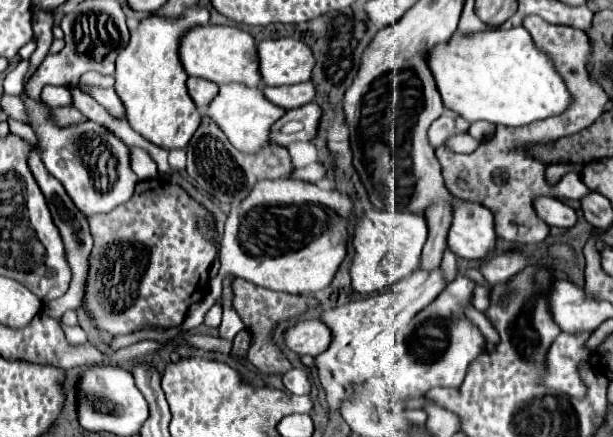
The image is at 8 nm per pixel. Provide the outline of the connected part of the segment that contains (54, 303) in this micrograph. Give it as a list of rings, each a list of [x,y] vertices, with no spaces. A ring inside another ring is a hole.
[[[33,150],[31,152],[31,158],[29,158],[29,168],[39,184],[39,188],[43,190],[45,198],[47,198],[47,204],[49,204],[49,210],[53,214],[53,222],[55,226],[59,228],[59,234],[63,238],[63,244],[65,244],[65,254],[67,254],[67,262],[71,266],[71,272],[73,272],[73,280],[71,280],[71,286],[67,290],[65,296],[57,298],[57,300],[51,300],[43,306],[43,312],[55,320],[59,320],[69,308],[73,310],[85,310],[85,288],[87,288],[87,278],[89,278],[89,256],[91,256],[91,250],[93,250],[93,238],[91,238],[91,232],[89,232],[89,224],[87,224],[87,218],[83,212],[79,212],[79,208],[73,204],[73,200],[69,198],[69,194],[65,192],[65,188],[61,186],[61,182],[47,172],[47,168],[43,166],[41,158],[39,158],[39,152]]]

